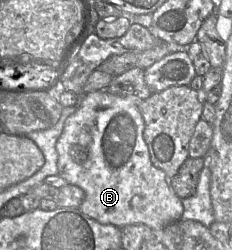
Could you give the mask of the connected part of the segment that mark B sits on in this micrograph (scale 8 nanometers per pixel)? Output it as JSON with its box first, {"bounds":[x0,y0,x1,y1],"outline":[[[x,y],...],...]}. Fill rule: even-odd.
{"bounds":[56,90,183,233],"outline":[[[97,90],[80,95],[77,110],[65,121],[63,132],[56,143],[58,175],[68,184],[83,189],[85,196],[79,209],[101,224],[123,227],[145,224],[156,233],[168,224],[182,218],[183,205],[172,190],[164,171],[156,168],[150,159],[149,149],[143,139],[144,119],[139,110],[143,100],[127,98]]]}

